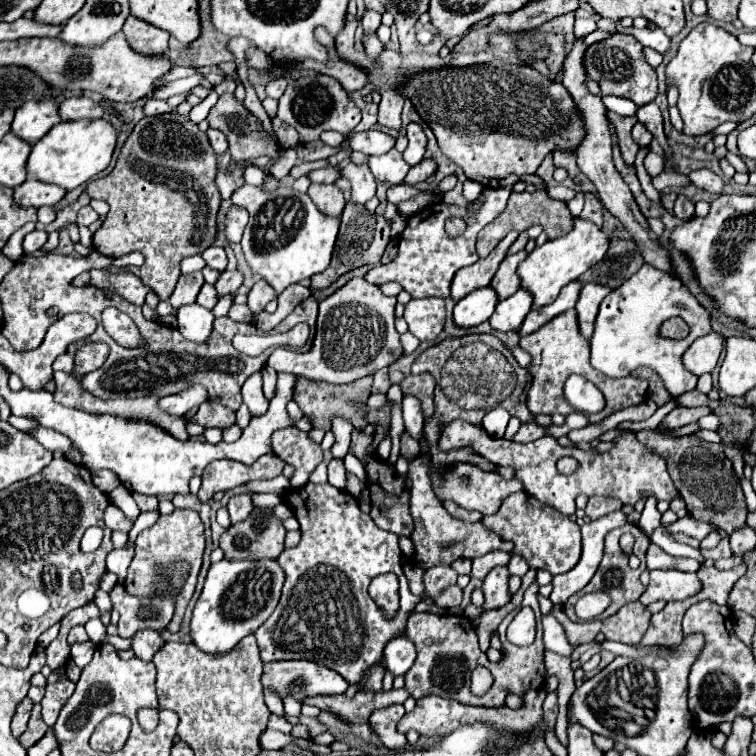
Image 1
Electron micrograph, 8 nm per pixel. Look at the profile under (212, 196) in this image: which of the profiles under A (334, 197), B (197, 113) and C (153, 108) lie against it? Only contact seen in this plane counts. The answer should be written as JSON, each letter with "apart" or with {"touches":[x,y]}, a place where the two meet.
{"A":"apart","B":{"touches":[192,121]},"C":{"touches":[159,114]}}

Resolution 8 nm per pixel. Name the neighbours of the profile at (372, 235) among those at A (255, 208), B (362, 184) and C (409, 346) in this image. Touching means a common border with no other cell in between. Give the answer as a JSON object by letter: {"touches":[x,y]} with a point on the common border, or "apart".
{"A":{"touches":[332,251]},"B":{"touches":[356,203]},"C":"apart"}

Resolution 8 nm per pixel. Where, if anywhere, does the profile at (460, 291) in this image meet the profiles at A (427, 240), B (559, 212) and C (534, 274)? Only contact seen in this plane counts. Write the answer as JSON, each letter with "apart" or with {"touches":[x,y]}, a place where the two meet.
{"A":{"touches":[459,270]},"B":{"touches":[498,243]},"C":"apart"}

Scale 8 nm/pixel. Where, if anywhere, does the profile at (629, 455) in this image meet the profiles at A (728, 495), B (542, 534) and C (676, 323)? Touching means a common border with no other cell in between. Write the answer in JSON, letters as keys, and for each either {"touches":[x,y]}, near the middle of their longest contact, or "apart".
{"A":{"touches":[661,457]},"B":{"touches":[550,506]},"C":"apart"}

